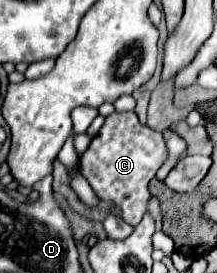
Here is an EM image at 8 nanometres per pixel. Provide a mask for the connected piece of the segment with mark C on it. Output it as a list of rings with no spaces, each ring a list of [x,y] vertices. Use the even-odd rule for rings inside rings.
[[[112,112],[100,132],[92,138],[88,150],[80,158],[82,176],[104,202],[120,208],[120,218],[136,226],[148,210],[150,180],[168,158],[168,148],[162,136],[140,136],[140,124],[132,124],[132,112]]]

